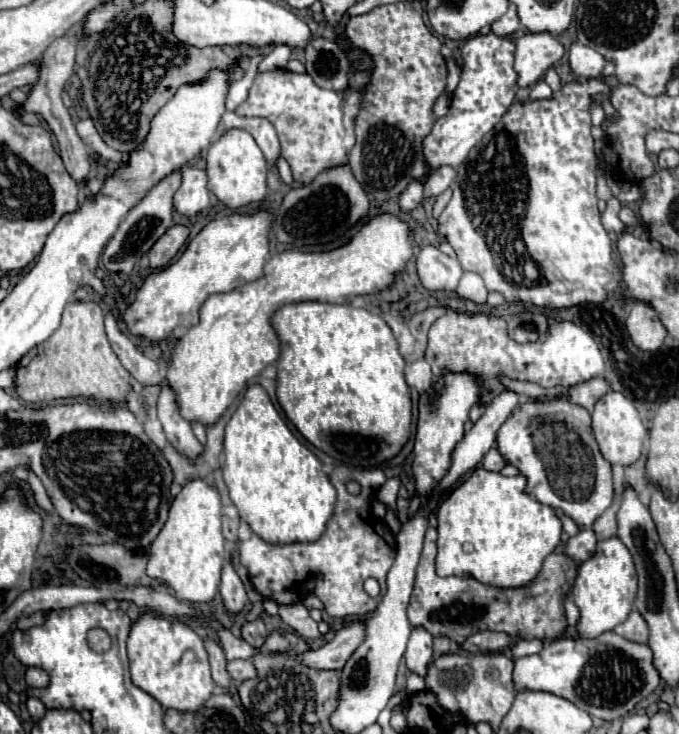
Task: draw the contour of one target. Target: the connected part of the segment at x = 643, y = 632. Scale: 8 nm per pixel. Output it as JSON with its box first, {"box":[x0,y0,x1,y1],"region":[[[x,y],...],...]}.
{"box":[615,610,649,644],"region":[[[633,610],[623,624],[615,626],[615,634],[623,636],[631,642],[643,642],[643,644],[647,642],[647,636],[649,636],[647,624],[645,624],[645,620],[641,618],[641,614],[637,610]]]}

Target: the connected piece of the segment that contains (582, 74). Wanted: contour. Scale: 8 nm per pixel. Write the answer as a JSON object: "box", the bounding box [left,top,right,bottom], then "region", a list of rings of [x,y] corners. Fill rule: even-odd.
{"box":[569,44,605,78],"region":[[[573,44],[569,48],[569,68],[577,78],[597,78],[605,66],[605,58],[589,46]]]}

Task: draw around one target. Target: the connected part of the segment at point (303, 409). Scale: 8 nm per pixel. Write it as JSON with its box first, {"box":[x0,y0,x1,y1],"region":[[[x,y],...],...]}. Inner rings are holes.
{"box":[271,302,411,468],"region":[[[299,302],[279,308],[271,324],[281,342],[277,400],[289,422],[293,422],[315,448],[345,464],[373,468],[393,458],[409,440],[411,400],[403,378],[405,362],[387,322],[365,308],[353,308],[349,304]]]}

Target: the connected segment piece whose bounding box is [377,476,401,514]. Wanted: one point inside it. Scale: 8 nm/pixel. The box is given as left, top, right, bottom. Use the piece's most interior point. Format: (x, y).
(387, 493)

